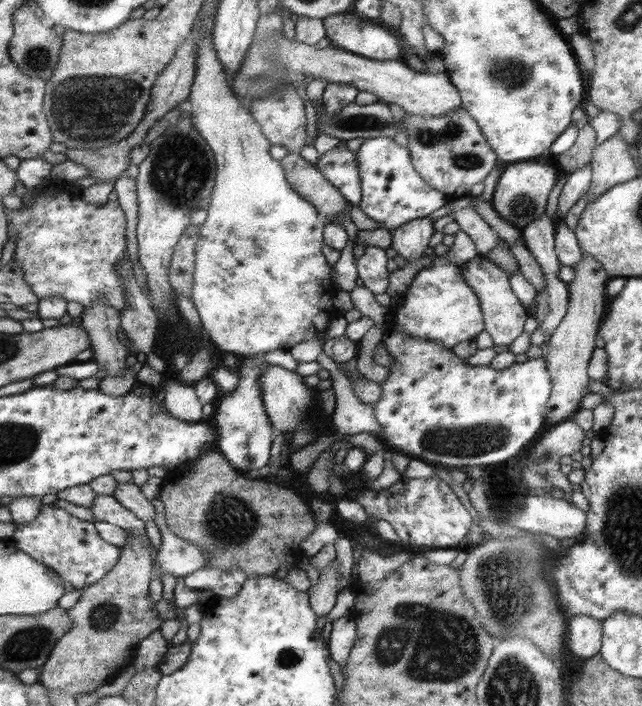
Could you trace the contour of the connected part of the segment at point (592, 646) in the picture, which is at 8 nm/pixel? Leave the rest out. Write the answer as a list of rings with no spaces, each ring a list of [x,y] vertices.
[[[571,616],[568,622],[568,647],[573,656],[588,659],[599,652],[603,632],[601,623],[589,616]]]

